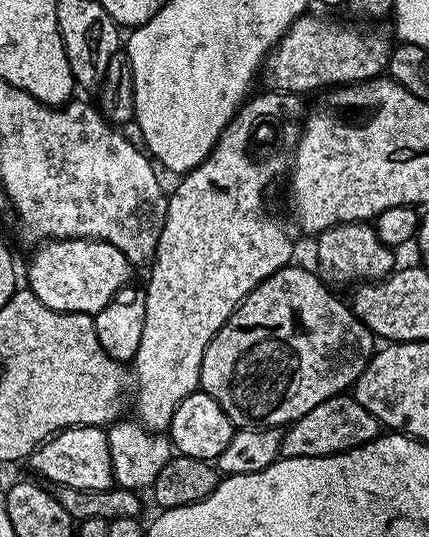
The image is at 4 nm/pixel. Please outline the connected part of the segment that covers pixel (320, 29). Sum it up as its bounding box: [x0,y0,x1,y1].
[265,17,392,93]

